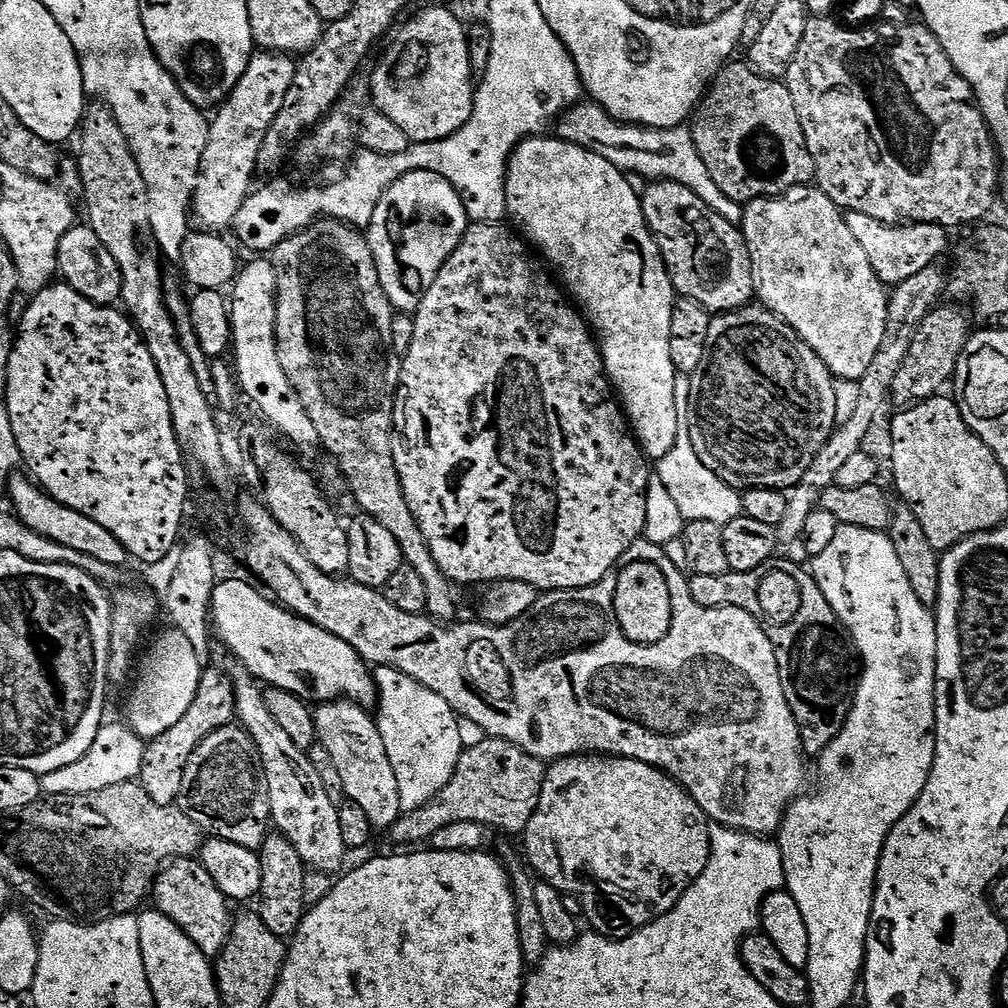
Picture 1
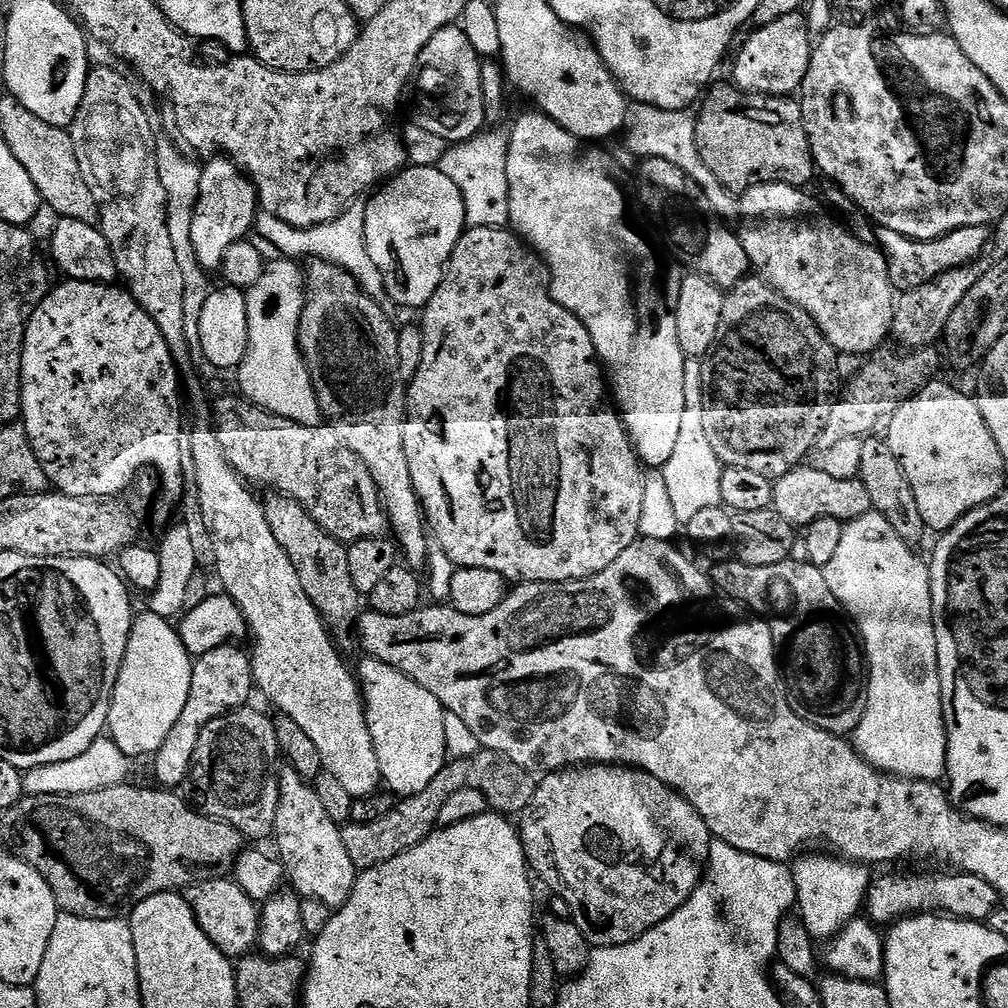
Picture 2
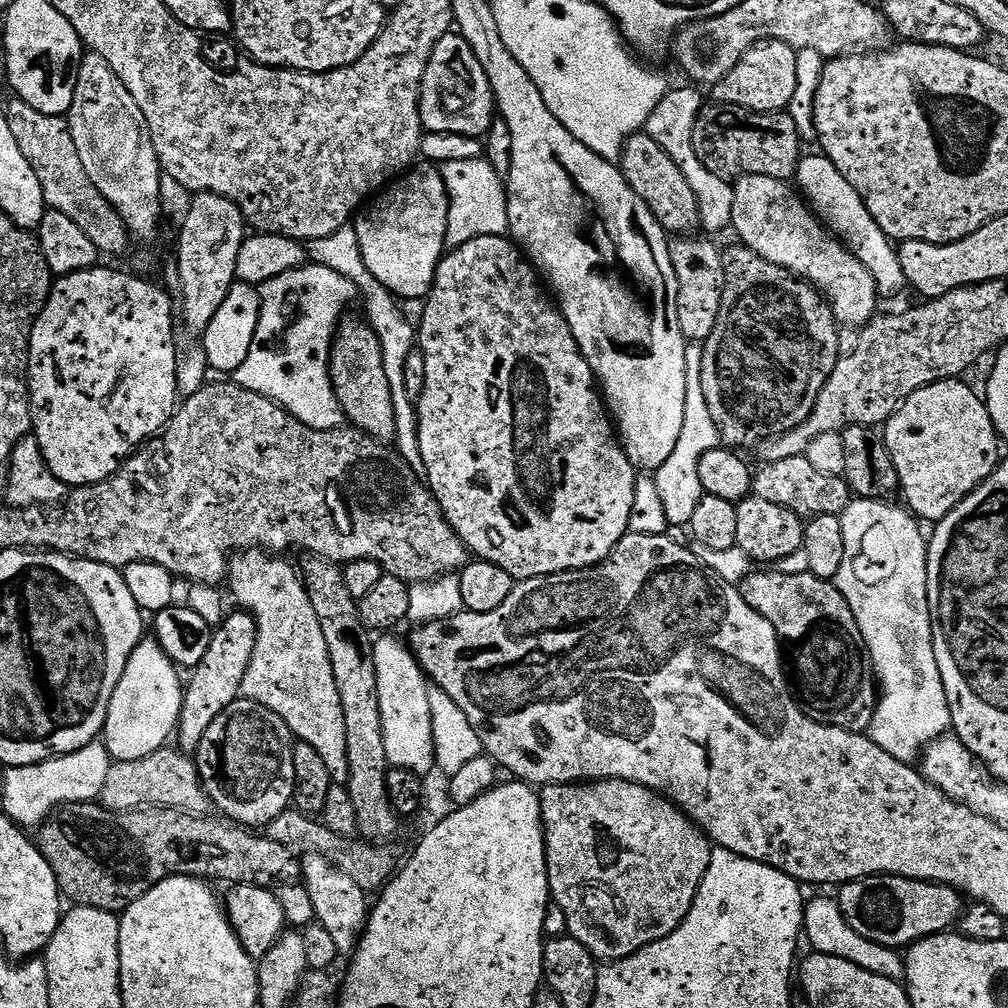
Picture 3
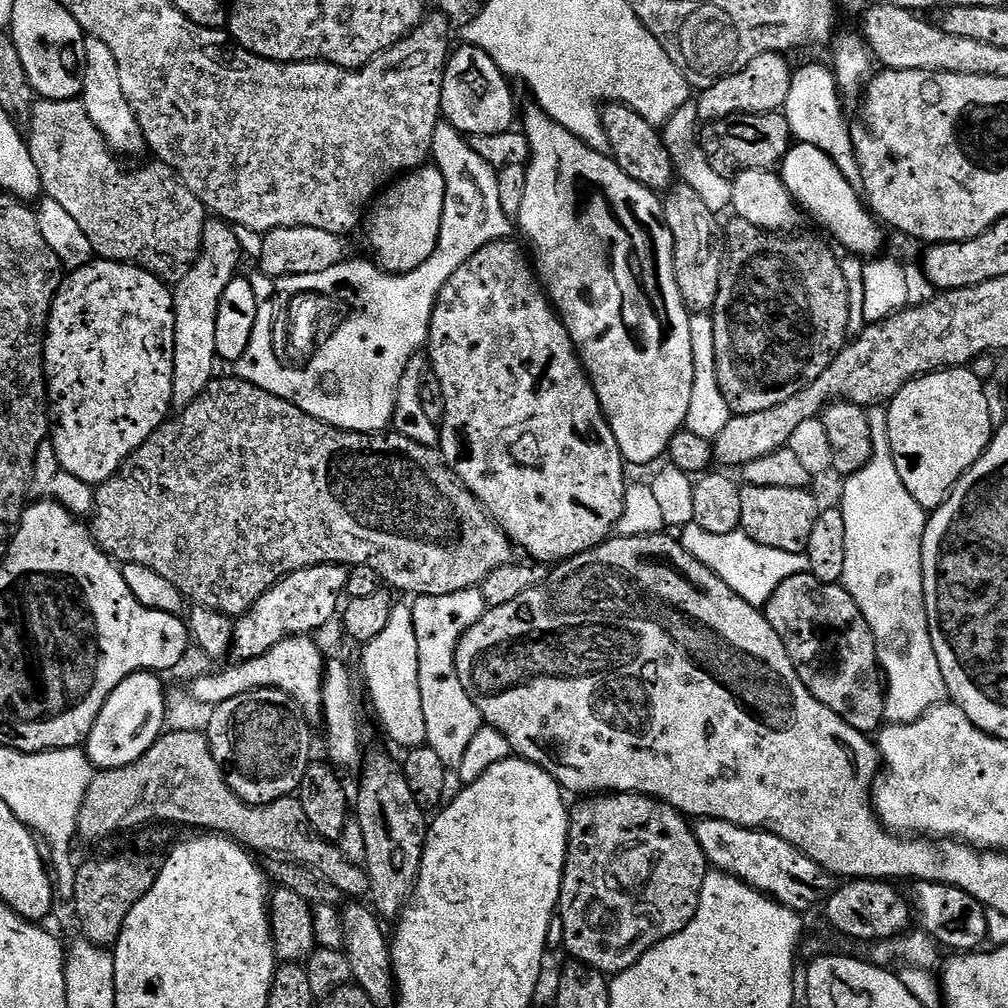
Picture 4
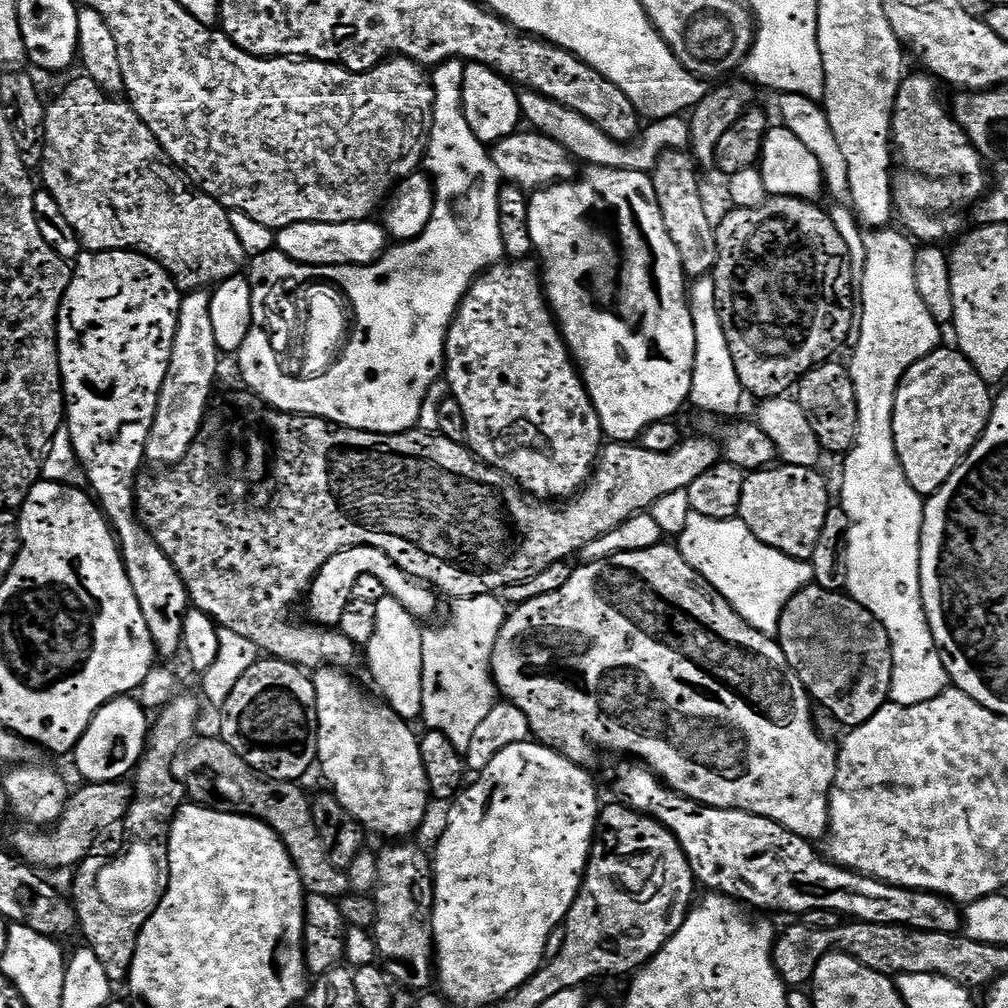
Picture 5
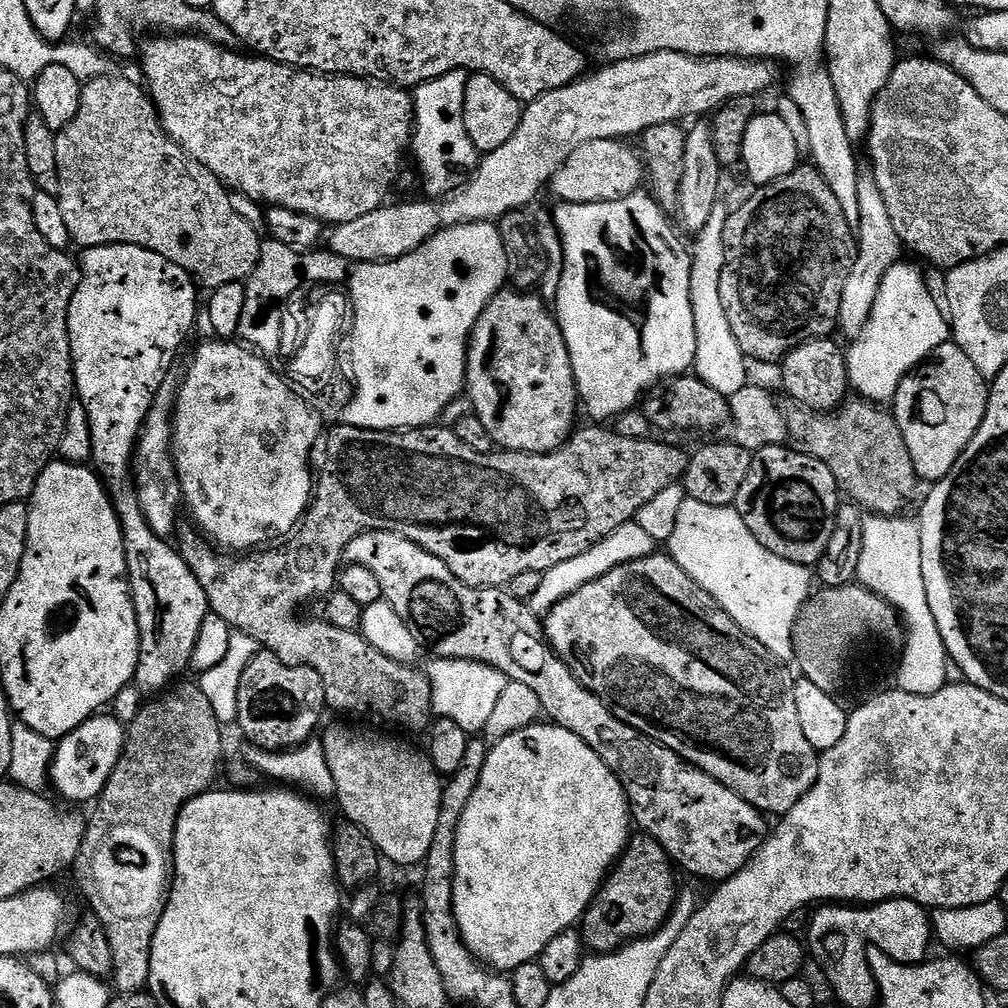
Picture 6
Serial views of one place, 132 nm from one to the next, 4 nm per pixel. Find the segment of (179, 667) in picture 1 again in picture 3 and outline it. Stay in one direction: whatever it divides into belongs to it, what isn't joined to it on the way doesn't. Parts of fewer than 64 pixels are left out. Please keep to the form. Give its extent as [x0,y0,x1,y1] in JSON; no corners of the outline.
[102,638,185,761]

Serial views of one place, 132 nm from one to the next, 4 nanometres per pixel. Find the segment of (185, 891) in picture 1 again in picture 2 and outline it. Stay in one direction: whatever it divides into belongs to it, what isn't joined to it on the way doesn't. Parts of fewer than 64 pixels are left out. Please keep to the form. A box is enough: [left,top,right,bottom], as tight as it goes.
[186,878,260,958]

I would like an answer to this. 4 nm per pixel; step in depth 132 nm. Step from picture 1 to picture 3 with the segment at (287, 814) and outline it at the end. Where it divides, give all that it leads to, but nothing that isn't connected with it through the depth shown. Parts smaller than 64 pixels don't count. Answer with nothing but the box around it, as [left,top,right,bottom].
[302,852,369,957]

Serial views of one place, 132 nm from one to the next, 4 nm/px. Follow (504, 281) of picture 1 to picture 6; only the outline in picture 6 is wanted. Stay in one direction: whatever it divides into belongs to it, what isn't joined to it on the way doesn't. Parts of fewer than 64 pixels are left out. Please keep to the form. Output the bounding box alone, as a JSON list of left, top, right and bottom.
[464,290,578,454]

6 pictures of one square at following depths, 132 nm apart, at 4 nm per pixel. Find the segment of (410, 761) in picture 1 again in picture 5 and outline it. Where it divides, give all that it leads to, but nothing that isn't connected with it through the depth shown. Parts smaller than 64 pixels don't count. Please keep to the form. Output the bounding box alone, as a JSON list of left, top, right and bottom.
[366,595,426,722]

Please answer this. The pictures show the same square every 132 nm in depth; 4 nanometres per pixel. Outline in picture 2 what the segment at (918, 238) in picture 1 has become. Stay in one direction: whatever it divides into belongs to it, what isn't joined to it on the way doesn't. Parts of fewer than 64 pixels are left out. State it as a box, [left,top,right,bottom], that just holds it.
[874,226,989,293]

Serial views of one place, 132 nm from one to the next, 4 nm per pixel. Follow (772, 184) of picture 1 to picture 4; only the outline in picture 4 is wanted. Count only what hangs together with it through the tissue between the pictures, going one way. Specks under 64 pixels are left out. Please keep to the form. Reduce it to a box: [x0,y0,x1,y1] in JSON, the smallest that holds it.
[698,111,794,178]

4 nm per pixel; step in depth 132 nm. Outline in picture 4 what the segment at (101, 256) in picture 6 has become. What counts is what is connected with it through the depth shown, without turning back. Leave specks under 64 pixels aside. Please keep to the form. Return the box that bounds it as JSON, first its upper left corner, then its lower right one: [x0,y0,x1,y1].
[44,258,175,486]

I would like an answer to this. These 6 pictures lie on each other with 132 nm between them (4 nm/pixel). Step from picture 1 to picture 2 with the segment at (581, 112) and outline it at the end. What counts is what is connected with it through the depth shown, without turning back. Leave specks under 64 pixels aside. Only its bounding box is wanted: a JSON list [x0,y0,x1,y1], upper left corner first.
[624,103,740,222]

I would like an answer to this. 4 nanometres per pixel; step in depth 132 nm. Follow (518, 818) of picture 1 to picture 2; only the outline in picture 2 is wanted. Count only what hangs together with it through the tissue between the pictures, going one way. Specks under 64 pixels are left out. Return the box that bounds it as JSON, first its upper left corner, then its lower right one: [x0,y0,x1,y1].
[341,750,534,869]

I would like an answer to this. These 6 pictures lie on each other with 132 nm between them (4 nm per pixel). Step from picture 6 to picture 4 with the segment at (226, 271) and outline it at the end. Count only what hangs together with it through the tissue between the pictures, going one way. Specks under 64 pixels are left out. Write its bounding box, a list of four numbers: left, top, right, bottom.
[26,99,210,286]

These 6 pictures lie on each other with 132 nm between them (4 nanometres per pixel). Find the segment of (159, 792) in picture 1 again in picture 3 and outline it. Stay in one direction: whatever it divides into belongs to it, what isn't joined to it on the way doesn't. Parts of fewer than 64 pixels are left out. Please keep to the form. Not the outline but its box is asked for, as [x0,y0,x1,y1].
[174,610,256,754]

